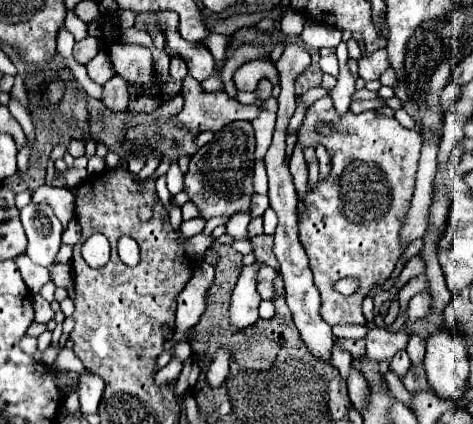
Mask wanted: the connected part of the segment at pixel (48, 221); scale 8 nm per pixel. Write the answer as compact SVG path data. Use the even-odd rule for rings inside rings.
M29 203L21 209L21 223L29 239L29 259L37 265L49 267L61 247L61 221L47 203Z

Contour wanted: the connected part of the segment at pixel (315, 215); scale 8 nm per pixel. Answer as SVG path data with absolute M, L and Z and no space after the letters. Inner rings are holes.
M323 97L309 107L305 121L299 129L299 141L301 147L323 143L327 149L335 149L329 177L319 179L317 187L309 189L307 199L299 201L299 241L309 257L309 265L315 275L315 285L321 293L321 315L329 325L365 325L367 321L361 313L361 301L367 297L367 293L373 289L377 281L387 279L393 273L397 259L403 253L397 237L415 189L415 171L419 163L421 137L417 131L401 127L393 117L385 117L375 111L365 111L359 115L347 111L341 117L333 107L331 97ZM317 125L331 125L333 133L321 135L317 131ZM343 277L353 277L359 283L353 295L341 295L333 289L333 283Z

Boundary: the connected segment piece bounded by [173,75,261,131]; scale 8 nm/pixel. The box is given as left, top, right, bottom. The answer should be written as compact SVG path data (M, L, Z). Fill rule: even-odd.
M191 75L183 79L183 99L185 107L173 121L187 131L219 131L231 121L255 119L261 109L259 103L241 105L229 99L227 93L203 93Z

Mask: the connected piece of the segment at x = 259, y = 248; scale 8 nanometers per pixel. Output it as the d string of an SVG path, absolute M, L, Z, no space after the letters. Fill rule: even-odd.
M273 235L253 237L251 243L253 243L253 253L257 257L257 263L265 263L265 265L279 271L279 263L277 263L277 259L273 255Z

